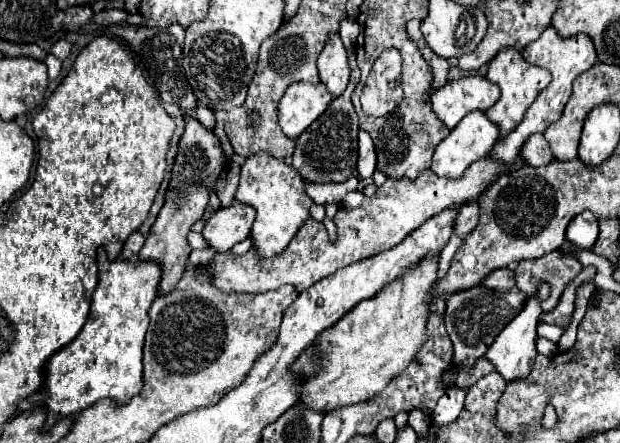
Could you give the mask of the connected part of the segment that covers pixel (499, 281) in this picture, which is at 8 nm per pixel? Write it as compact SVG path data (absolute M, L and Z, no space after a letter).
M505 267L505 269L493 271L493 275L489 275L483 281L483 285L489 289L497 289L497 291L511 291L517 285L517 281L515 281L515 273Z

